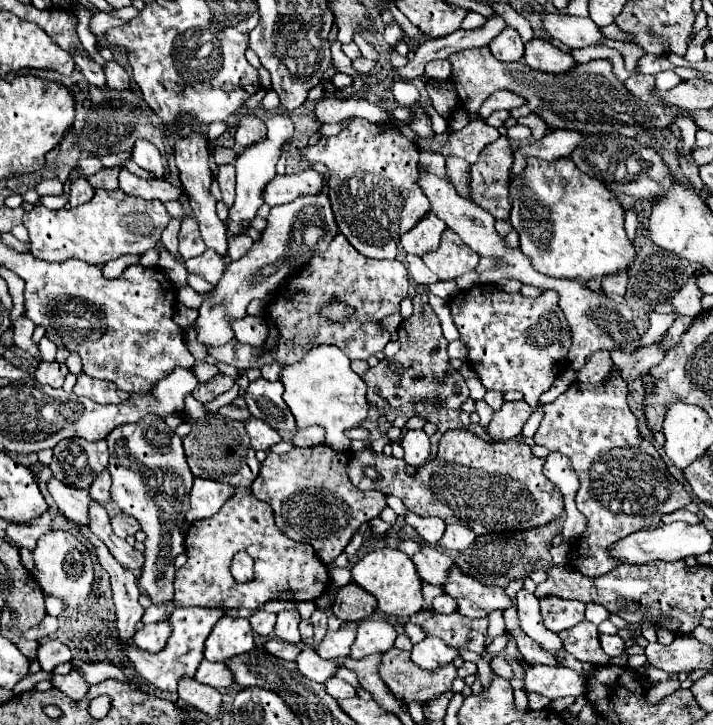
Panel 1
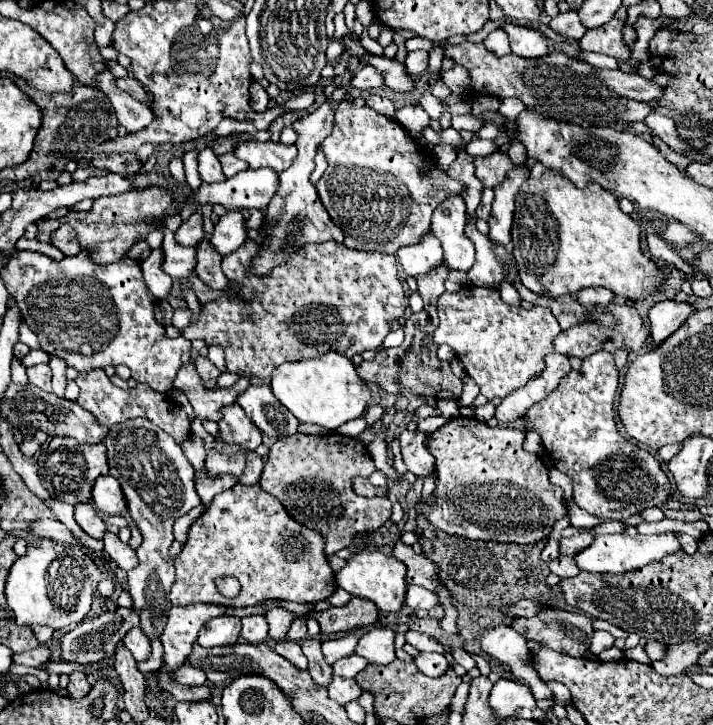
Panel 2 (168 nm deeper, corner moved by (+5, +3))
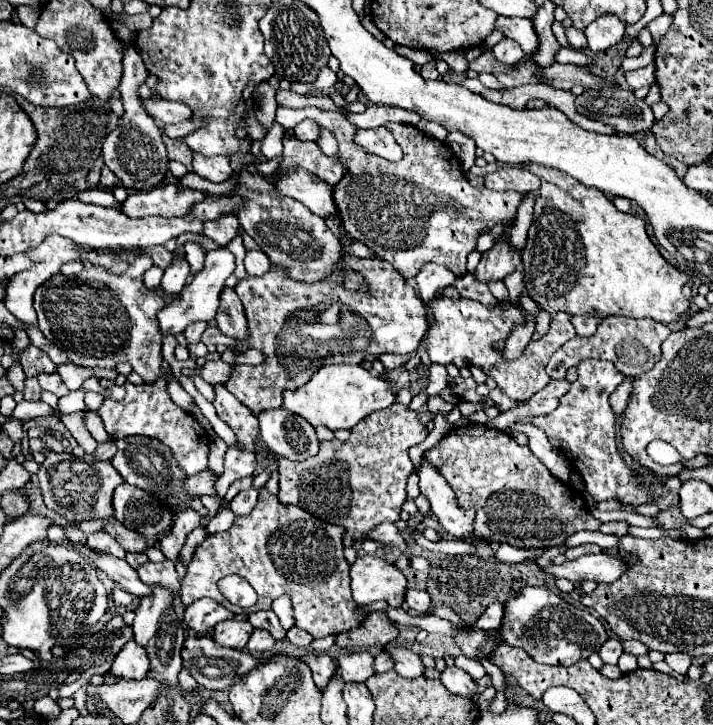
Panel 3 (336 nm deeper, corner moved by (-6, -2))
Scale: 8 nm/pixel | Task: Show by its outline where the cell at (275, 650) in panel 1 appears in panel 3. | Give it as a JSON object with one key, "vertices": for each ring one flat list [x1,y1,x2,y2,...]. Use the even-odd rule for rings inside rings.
{"vertices":[[308,653,308,655,304,655,302,659,304,659,304,663,308,663,308,667,312,669,312,673,314,673,314,683,316,683,320,689,324,689,324,687,328,685,328,679,332,677,332,673,334,673,334,669,336,669,332,657,326,655,326,653]]}

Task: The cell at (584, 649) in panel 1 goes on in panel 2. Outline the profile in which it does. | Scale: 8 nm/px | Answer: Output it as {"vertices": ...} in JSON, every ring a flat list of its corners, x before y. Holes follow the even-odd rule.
{"vertices":[[543,606,533,618,515,618,511,622,511,628,519,632,525,640,537,642,541,646,547,646,555,652,569,654,569,656,585,656,585,652,589,650,589,642,593,638,591,620,585,614,569,612,569,610,561,610,553,606]]}

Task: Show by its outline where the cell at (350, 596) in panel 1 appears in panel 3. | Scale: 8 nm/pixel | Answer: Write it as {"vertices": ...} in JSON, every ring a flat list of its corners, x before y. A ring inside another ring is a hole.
{"vertices":[[368,613,364,623,356,631,344,631,336,637,336,645,342,649,354,647,382,647,398,637,396,625,384,613]]}

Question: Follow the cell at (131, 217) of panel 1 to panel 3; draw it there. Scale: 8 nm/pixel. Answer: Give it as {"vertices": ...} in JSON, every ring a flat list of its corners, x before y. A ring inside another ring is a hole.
{"vertices":[[168,183,164,187,154,187,152,191,128,195,128,199,122,203,122,213,128,217,144,217,144,215,184,217,188,209,202,199,204,199,202,191]]}

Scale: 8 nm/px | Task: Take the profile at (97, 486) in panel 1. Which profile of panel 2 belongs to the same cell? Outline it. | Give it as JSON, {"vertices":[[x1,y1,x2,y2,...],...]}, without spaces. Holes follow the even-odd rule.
{"vertices":[[113,476,97,478,93,486,93,504,101,514,123,514,127,510,127,500,117,478]]}

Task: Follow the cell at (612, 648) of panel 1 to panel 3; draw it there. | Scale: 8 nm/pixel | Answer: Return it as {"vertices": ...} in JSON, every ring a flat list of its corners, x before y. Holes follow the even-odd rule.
{"vertices":[[608,639,608,641,602,645,602,649,600,649,598,653,600,653,600,657,602,657,604,663,612,663,612,665,616,665,618,659,620,659,620,655,622,655,620,639]]}

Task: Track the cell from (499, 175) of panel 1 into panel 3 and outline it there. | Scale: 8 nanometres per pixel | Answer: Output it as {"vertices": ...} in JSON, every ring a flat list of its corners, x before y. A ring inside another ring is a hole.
{"vertices":[[500,167,486,175,486,187,494,191,518,191,528,193,540,189,540,179,532,175,526,167]]}

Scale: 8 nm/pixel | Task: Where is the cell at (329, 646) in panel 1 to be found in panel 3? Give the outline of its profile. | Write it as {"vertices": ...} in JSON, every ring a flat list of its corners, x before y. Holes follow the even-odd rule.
{"vertices":[[354,651,354,653,344,653,338,659,338,671,344,681,358,681,364,683,370,675,374,675,372,669,372,653,368,651]]}

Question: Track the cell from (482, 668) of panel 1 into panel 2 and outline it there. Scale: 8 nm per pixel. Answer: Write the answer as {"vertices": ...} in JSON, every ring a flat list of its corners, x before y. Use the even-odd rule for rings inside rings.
{"vertices":[[405,632,405,640,407,640,407,644,411,644,413,648,417,648,417,650,421,650,421,652,429,652,429,650,435,650,435,652,451,652,451,648,447,648,447,646,443,646,443,644,439,644,437,640,433,640,433,638,429,638,427,634,421,634,421,632]]}

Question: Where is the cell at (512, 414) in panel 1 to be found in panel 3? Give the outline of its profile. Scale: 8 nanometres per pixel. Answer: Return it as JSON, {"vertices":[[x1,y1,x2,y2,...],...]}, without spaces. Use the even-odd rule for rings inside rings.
{"vertices":[[560,379,560,381,550,381,544,389,540,389,536,395,532,395,526,403,522,405,514,405,512,409,508,411,502,411,496,419,490,419,486,421,486,425,494,427,494,429,500,429,504,431,506,427,510,427,512,423,518,423,518,421,528,421,536,415,548,415,560,401,560,397,570,389,570,383,566,379]]}

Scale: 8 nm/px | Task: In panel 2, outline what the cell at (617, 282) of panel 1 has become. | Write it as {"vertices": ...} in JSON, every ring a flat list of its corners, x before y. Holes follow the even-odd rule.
{"vertices":[[585,288,577,292,577,302,589,310,595,306,607,306,613,300,613,294,609,294,609,290,601,290,601,288]]}

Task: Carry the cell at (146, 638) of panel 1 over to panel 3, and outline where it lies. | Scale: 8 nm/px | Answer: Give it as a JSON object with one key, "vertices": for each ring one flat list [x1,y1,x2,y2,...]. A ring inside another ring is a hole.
{"vertices":[[128,641,116,655,110,671,124,681,144,679,148,675,148,655,144,655,144,649,138,643]]}

